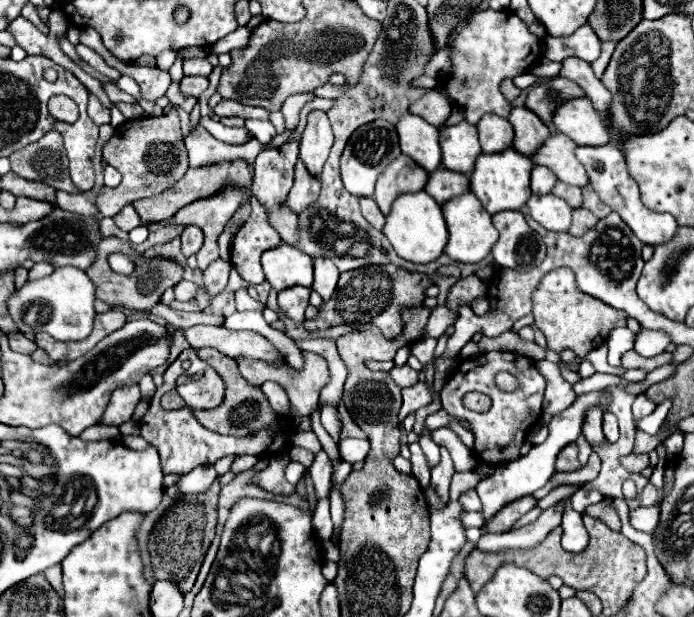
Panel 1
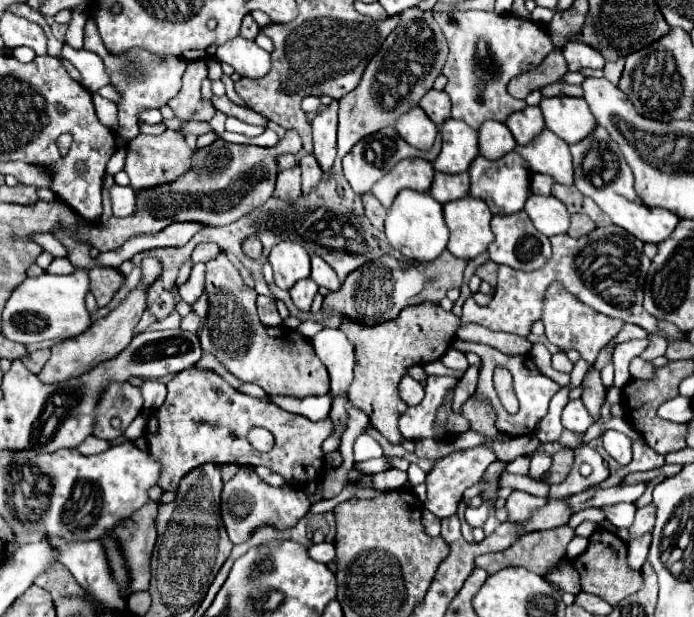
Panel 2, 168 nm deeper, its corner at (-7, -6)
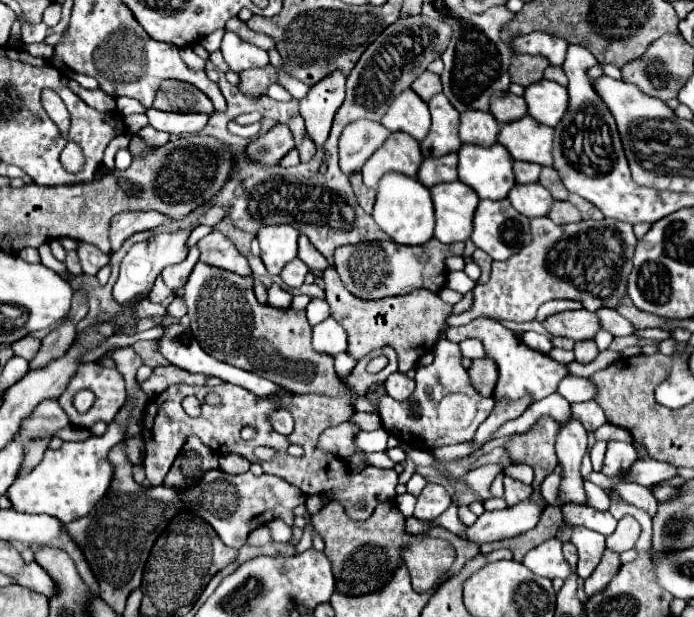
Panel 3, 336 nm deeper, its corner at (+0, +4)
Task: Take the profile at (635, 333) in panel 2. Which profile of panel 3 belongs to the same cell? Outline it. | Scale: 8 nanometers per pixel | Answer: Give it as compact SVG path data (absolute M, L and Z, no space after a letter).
M598 309L598 317L602 323L602 329L610 331L614 337L624 337L634 333L634 325L630 325L618 311L614 309Z

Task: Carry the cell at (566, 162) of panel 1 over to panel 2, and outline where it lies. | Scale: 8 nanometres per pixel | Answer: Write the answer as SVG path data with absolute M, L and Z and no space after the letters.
M549 129L535 137L535 141L517 145L515 151L529 163L529 169L533 173L545 173L561 185L573 185L573 163L569 145Z

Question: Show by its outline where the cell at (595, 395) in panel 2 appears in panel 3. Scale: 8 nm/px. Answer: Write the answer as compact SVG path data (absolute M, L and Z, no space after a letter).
M582 341L582 343L576 343L574 353L576 353L576 361L578 363L590 363L590 361L596 359L598 349L596 349L594 341Z

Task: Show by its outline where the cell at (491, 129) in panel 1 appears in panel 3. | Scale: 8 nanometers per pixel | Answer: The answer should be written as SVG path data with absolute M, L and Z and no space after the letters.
M484 111L462 113L462 119L460 119L462 143L490 147L498 141L498 133L500 133L500 123L496 123L492 113L484 113Z

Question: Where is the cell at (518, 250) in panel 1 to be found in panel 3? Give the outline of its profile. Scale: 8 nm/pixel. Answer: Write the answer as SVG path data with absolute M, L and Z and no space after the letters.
M508 199L502 201L480 201L478 209L474 213L474 231L472 237L474 245L482 251L486 251L492 259L504 261L512 255L516 255L522 247L526 247L532 241L532 231L530 231L530 219L518 213Z

